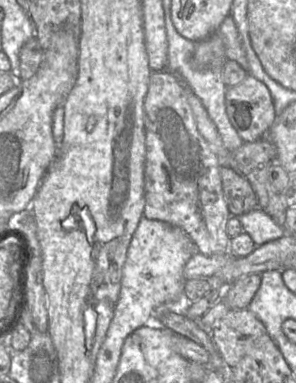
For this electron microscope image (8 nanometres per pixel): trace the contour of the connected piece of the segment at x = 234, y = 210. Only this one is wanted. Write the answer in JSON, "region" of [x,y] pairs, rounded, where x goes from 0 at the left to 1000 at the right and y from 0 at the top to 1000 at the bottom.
{"region":[[[747,423],[747,473],[780,564],[811,564],[872,540],[868,509],[848,478],[757,423]]]}

